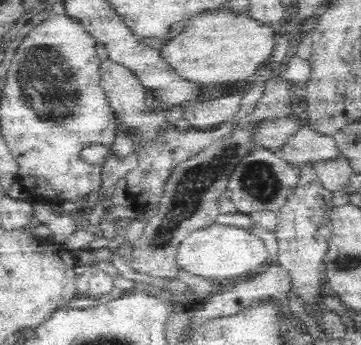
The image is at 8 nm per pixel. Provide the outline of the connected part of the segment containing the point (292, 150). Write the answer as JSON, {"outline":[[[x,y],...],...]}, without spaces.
{"outline":[[[306,125],[296,128],[295,134],[290,136],[277,151],[294,169],[308,162],[334,158],[339,155],[333,137],[318,135]]]}

